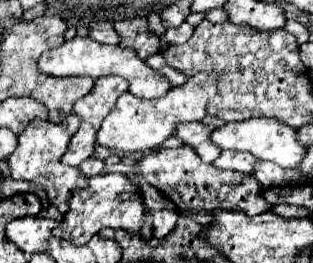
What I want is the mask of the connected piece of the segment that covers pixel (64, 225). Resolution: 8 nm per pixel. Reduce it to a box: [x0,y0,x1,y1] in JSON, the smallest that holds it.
[52,173,146,245]

